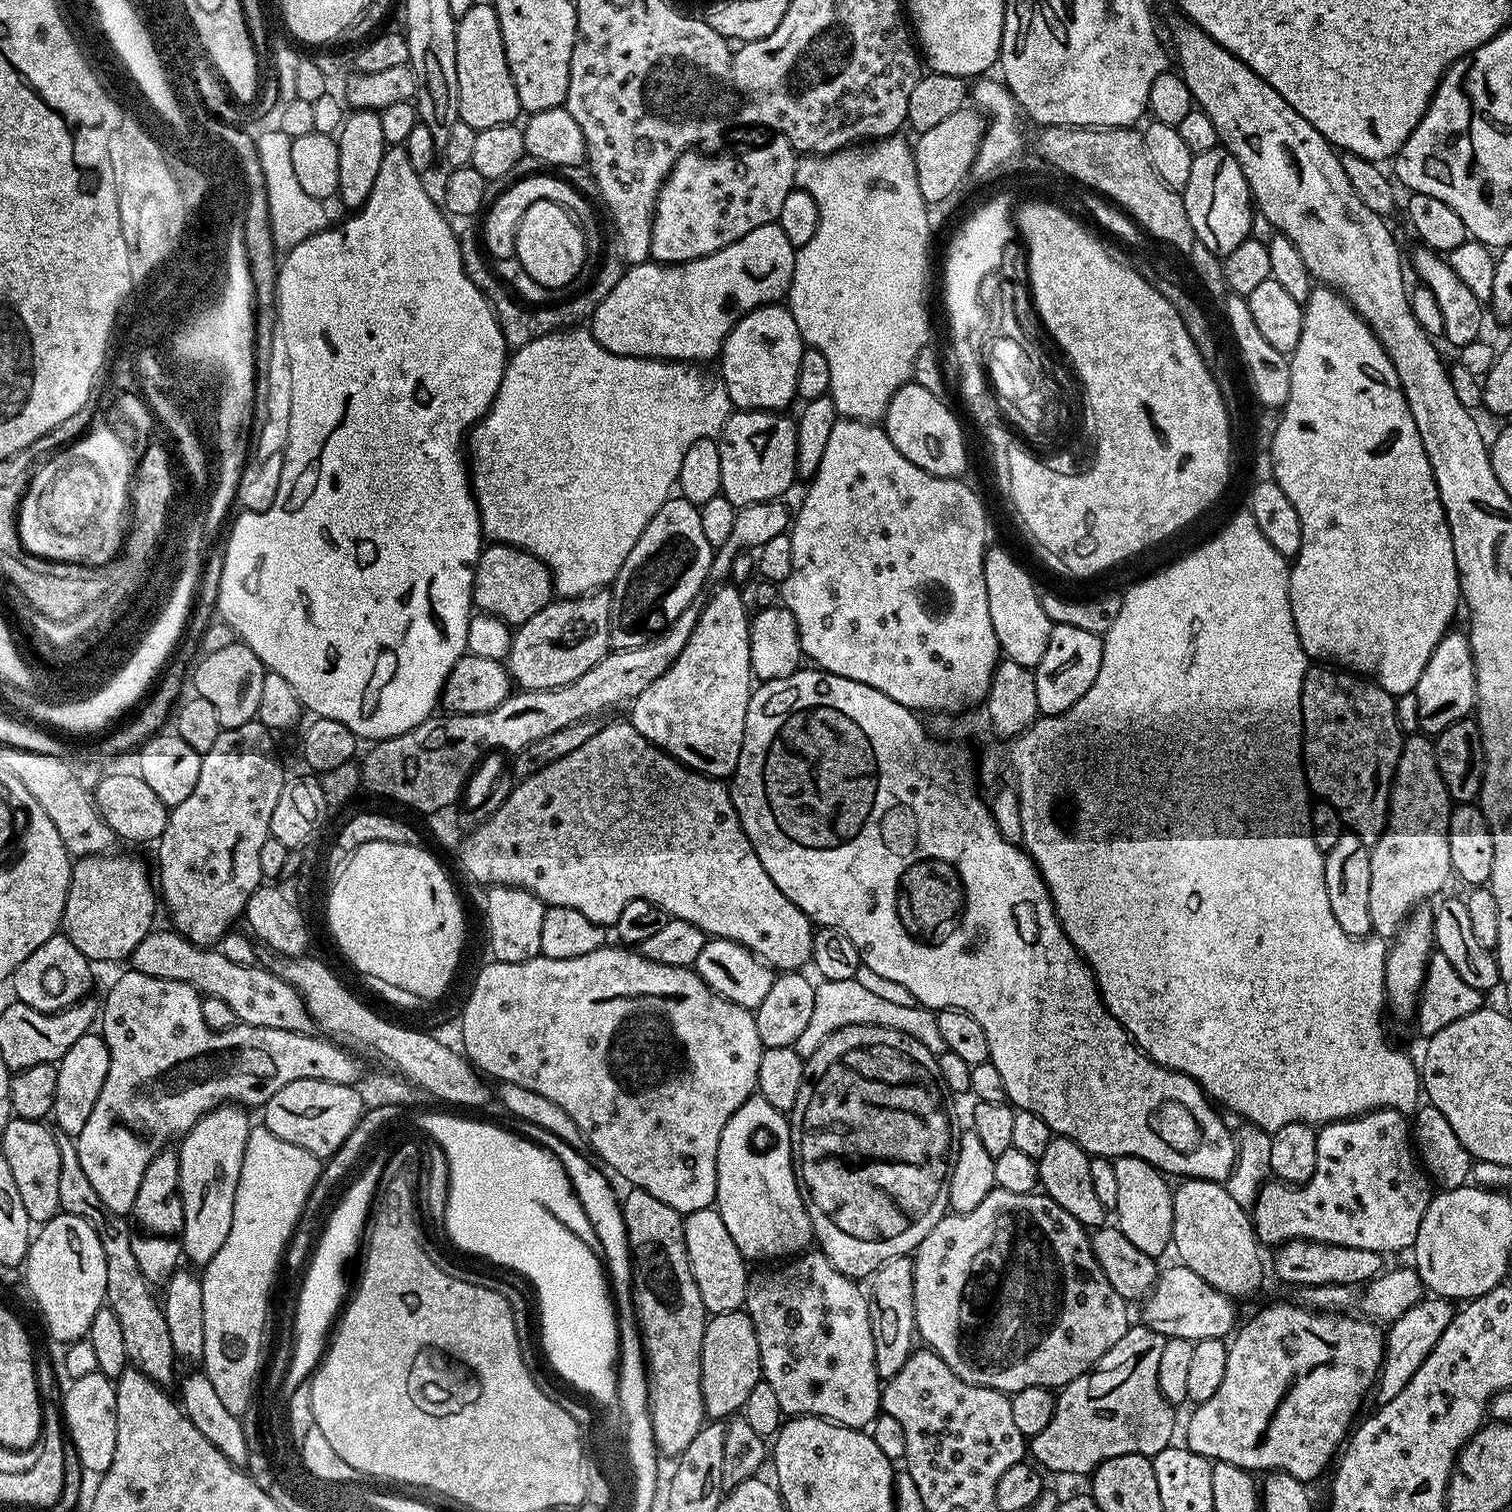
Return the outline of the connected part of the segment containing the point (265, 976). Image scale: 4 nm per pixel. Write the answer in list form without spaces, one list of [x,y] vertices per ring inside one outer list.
[[[175,930],[167,931],[150,931],[142,942],[138,942],[138,946],[132,951],[130,957],[131,971],[141,972],[150,978],[186,982],[204,996],[222,998],[222,1002],[229,1003],[230,1008],[234,1010],[237,1021],[242,1024],[266,1026],[270,1030],[290,1030],[291,1032],[302,1032],[305,1034],[313,1031],[314,1021],[312,1015],[308,1012],[308,1006],[298,994],[298,990],[294,990],[294,986],[290,986],[290,982],[278,978],[267,967],[238,966],[238,962],[230,962],[230,958],[226,958],[219,950],[192,944],[186,937],[181,936]]]

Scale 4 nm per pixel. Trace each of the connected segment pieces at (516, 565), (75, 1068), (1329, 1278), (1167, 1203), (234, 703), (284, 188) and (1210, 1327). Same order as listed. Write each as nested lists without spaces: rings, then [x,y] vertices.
[[[489,543],[476,559],[476,573],[472,579],[472,603],[481,613],[493,616],[509,626],[526,623],[538,610],[542,610],[554,599],[552,571],[534,554],[516,548],[513,544]]]
[[[95,1031],[86,1033],[56,1064],[58,1070],[58,1090],[54,1098],[51,1119],[56,1120],[55,1127],[63,1135],[75,1138],[86,1126],[86,1118],[90,1118],[90,1110],[94,1110],[94,1102],[98,1102],[98,1094],[102,1094],[102,1086],[106,1082],[106,1074],[110,1070],[110,1050],[106,1046],[103,1035]]]
[[[1289,1240],[1279,1245],[1276,1252],[1276,1276],[1288,1284],[1313,1288],[1323,1284],[1367,1285],[1385,1271],[1385,1257],[1374,1250],[1358,1250],[1354,1246],[1338,1246],[1337,1244],[1319,1244],[1313,1240]]]
[[[1121,1156],[1115,1161],[1118,1174],[1118,1202],[1114,1209],[1115,1223],[1122,1234],[1138,1248],[1153,1258],[1160,1258],[1172,1244],[1172,1194],[1159,1168],[1133,1156]]]
[[[237,642],[214,653],[201,655],[191,673],[190,684],[196,687],[196,696],[206,698],[206,702],[214,706],[221,729],[233,728],[256,719],[265,671],[258,654],[254,654],[254,650],[247,648],[243,642]]]
[[[272,126],[269,132],[255,137],[258,159],[262,164],[262,178],[266,182],[268,201],[270,202],[270,226],[274,234],[277,249],[287,250],[306,242],[314,234],[329,227],[328,212],[325,201],[310,198],[306,190],[294,175],[294,165],[290,159],[292,137],[282,134],[279,127]]]
[[[1181,1262],[1157,1275],[1151,1291],[1143,1297],[1139,1323],[1164,1337],[1186,1338],[1193,1342],[1224,1338],[1237,1327],[1236,1308],[1231,1296],[1220,1293]]]

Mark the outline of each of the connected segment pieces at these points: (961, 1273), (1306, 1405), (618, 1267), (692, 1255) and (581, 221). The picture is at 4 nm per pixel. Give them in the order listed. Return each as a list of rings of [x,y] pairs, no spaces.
[[[995,1187],[982,1198],[982,1203],[974,1206],[969,1212],[952,1212],[945,1214],[922,1238],[922,1242],[916,1248],[912,1256],[914,1266],[914,1318],[916,1330],[921,1340],[932,1351],[936,1352],[950,1370],[958,1378],[962,1378],[971,1384],[993,1388],[1005,1394],[1011,1394],[1018,1390],[1026,1390],[1026,1386],[1038,1386],[1049,1390],[1059,1390],[1066,1387],[1074,1378],[1078,1378],[1084,1372],[1090,1372],[1097,1362],[1126,1334],[1130,1327],[1128,1321],[1129,1305],[1121,1297],[1114,1286],[1110,1284],[1102,1266],[1092,1249],[1089,1229],[1074,1218],[1074,1214],[1066,1214],[1058,1202],[1054,1202],[1043,1191],[1027,1192],[1026,1194],[1013,1194],[1011,1190],[1002,1190]]]
[[[1295,1303],[1268,1304],[1261,1312],[1250,1317],[1245,1324],[1243,1321],[1239,1325],[1238,1331],[1231,1337],[1228,1344],[1226,1375],[1223,1376],[1222,1383],[1218,1385],[1218,1391],[1210,1398],[1206,1398],[1206,1402],[1195,1405],[1191,1409],[1193,1411],[1192,1417],[1188,1420],[1188,1429],[1185,1430],[1184,1436],[1188,1439],[1185,1440],[1186,1447],[1194,1454],[1205,1456],[1209,1462],[1232,1463],[1236,1467],[1251,1470],[1256,1474],[1263,1473],[1265,1470],[1285,1472],[1305,1482],[1312,1482],[1315,1476],[1322,1475],[1324,1467],[1328,1463],[1331,1465],[1337,1459],[1338,1453],[1341,1451],[1354,1421],[1357,1419],[1356,1411],[1359,1410],[1360,1403],[1364,1400],[1364,1395],[1367,1392],[1369,1395],[1377,1383],[1380,1366],[1384,1363],[1385,1333],[1382,1331],[1381,1325],[1373,1322],[1371,1319],[1363,1318],[1364,1320],[1359,1320],[1356,1316],[1344,1316],[1348,1314],[1340,1310],[1332,1310],[1325,1314],[1323,1311],[1307,1307],[1303,1303]]]
[[[521,1123],[518,1128],[523,1139],[533,1141],[548,1151],[551,1156],[566,1170],[576,1191],[578,1202],[582,1202],[582,1210],[586,1210],[586,1218],[590,1218],[590,1226],[596,1235],[596,1244],[602,1253],[606,1265],[606,1275],[610,1281],[610,1292],[614,1297],[616,1322],[620,1330],[620,1358],[616,1377],[616,1398],[619,1415],[639,1419],[647,1413],[648,1407],[648,1365],[644,1358],[644,1341],[640,1338],[640,1330],[636,1323],[636,1310],[632,1307],[632,1262],[628,1255],[628,1231],[624,1225],[624,1213],[618,1192],[608,1185],[608,1180],[583,1156],[580,1148],[562,1142],[562,1138],[554,1138],[550,1130],[542,1130],[542,1126]]]
[[[715,1207],[687,1213],[684,1216],[684,1241],[690,1274],[694,1274],[698,1294],[702,1294],[705,1313],[717,1316],[741,1311],[748,1298],[750,1268],[738,1246],[734,1246],[734,1238],[730,1238],[722,1214]]]
[[[524,176],[521,180],[515,180],[511,181],[513,184],[492,205],[491,203],[487,205],[486,211],[483,213],[484,220],[482,216],[482,247],[493,261],[495,261],[494,259],[500,260],[494,264],[494,271],[513,293],[517,292],[518,284],[534,282],[534,278],[530,278],[530,274],[526,274],[522,262],[513,258],[516,254],[516,231],[522,222],[522,214],[526,214],[526,210],[530,210],[530,206],[534,202],[549,200],[562,206],[586,234],[592,234],[596,228],[596,216],[592,213],[587,198],[584,197],[587,195],[573,187],[569,181],[568,185],[566,181],[559,180],[556,176]]]

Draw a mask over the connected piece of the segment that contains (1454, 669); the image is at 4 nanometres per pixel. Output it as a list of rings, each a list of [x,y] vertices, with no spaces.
[[[1449,630],[1438,642],[1422,678],[1414,689],[1418,698],[1419,731],[1435,738],[1446,726],[1465,719],[1473,711],[1476,702],[1476,671],[1472,665],[1472,651],[1463,631]]]

